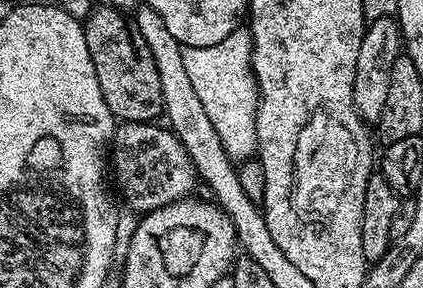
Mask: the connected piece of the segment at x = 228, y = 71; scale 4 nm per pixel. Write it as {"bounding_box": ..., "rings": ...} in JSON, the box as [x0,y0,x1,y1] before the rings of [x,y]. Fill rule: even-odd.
{"bounding_box":[183,29,259,160],"rings":[[[250,29],[234,30],[232,34],[225,36],[225,40],[221,40],[221,44],[213,44],[209,48],[186,47],[183,50],[183,62],[190,83],[205,106],[225,152],[232,160],[250,159],[259,145],[255,127],[259,107],[259,83],[251,71]]]}

